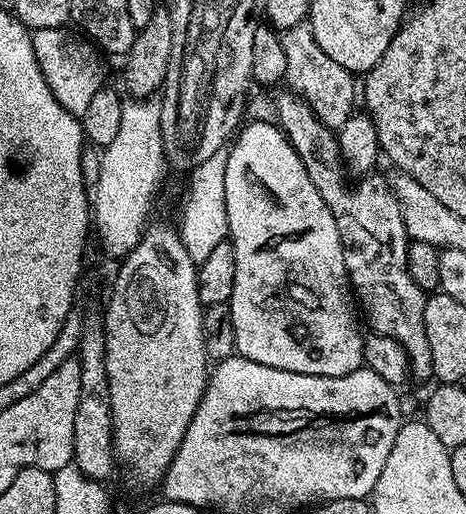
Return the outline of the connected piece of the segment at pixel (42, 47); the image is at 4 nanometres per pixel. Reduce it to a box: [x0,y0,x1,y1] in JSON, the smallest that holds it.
[32,27,105,118]

